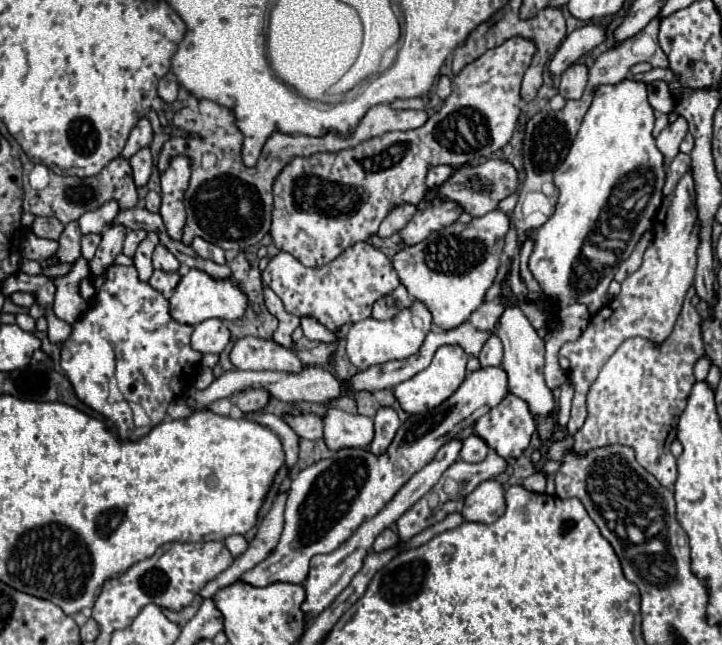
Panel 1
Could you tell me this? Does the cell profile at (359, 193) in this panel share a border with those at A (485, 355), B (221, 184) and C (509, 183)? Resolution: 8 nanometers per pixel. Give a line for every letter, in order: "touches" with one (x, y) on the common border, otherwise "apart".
A: apart
B: touches (330, 152)
C: touches (474, 163)

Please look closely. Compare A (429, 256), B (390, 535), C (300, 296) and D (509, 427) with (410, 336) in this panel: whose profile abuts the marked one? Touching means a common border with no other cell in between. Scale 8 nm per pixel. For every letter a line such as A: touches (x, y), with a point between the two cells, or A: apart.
A: touches (428, 311)
B: apart
C: touches (358, 320)
D: apart

